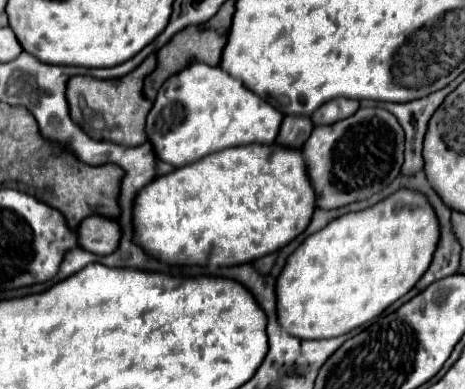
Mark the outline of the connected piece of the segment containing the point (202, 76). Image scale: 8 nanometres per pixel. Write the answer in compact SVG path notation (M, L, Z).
M191 63L181 73L169 77L159 89L153 109L147 115L147 135L161 161L183 167L227 147L273 143L281 121L281 111L249 91L243 81L231 77L221 67Z

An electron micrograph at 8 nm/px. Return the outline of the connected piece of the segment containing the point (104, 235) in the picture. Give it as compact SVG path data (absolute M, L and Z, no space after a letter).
M87 217L79 225L79 247L95 255L109 255L119 247L121 225L115 219Z

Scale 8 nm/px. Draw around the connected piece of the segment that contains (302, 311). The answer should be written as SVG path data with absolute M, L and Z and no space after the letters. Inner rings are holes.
M399 189L363 211L345 213L333 219L299 245L287 259L287 265L277 279L279 325L299 339L329 339L353 331L413 289L431 265L439 237L437 213L429 199L415 189Z

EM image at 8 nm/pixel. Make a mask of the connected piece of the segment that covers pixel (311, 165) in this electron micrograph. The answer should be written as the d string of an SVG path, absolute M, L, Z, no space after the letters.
M365 107L359 109L353 117L345 121L337 121L337 125L319 125L313 129L311 137L303 145L303 155L307 161L309 177L315 185L317 193L317 207L321 209L335 209L343 207L353 201L369 199L371 195L379 193L385 187L385 173L387 173L387 185L397 177L403 165L403 133L397 119L379 107Z

